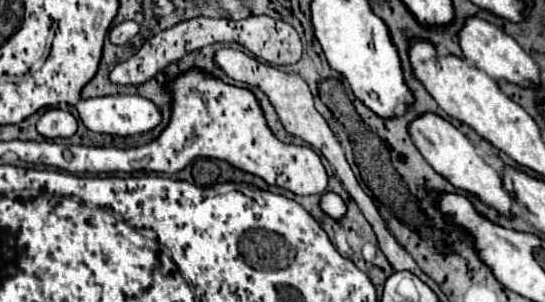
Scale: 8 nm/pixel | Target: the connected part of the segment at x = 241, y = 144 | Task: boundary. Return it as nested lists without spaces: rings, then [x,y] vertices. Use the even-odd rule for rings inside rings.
[[[190,68],[182,74],[178,74],[174,80],[170,80],[164,86],[172,96],[172,112],[170,122],[158,136],[158,140],[144,144],[140,148],[130,148],[126,152],[116,152],[116,160],[110,160],[110,170],[104,172],[160,172],[160,174],[176,174],[184,166],[188,166],[194,158],[218,158],[234,168],[260,176],[270,186],[280,186],[284,190],[294,192],[296,196],[310,196],[310,194],[322,194],[328,186],[326,170],[318,158],[318,154],[308,146],[294,146],[280,142],[272,130],[268,130],[268,122],[264,122],[264,112],[260,110],[260,102],[248,88],[240,88],[234,84],[226,84],[220,78],[210,76],[202,68]]]

